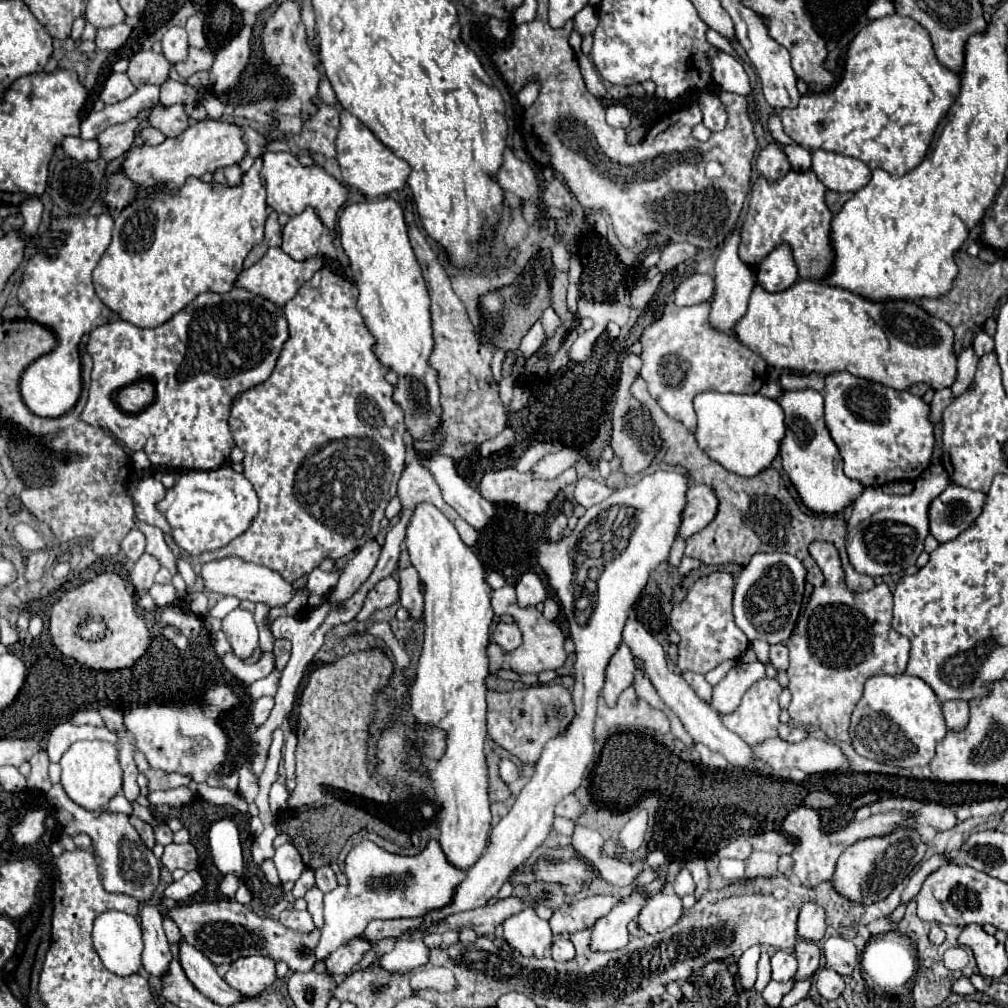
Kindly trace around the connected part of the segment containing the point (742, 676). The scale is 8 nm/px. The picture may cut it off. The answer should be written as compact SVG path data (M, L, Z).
M751 662L731 668L727 676L713 688L711 708L719 716L735 712L747 688L761 678L765 678L765 666L761 662Z

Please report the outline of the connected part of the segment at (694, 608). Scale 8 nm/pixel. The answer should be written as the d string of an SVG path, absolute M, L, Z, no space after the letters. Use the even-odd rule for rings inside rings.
M711 572L709 576L699 578L693 588L689 588L687 596L673 608L671 626L679 632L679 660L677 668L681 672L699 672L707 674L723 660L737 660L747 648L747 636L735 626L731 614L731 596L733 596L735 578L729 572Z

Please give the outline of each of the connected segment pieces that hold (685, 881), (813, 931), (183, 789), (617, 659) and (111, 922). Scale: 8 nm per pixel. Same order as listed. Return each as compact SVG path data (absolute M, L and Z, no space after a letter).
M681 866L681 874L677 876L673 888L675 888L675 892L677 892L679 896L687 896L687 894L693 894L693 892L695 892L693 878L691 878L691 874L685 870L685 866Z
M805 902L799 912L799 924L797 924L799 938L811 940L811 942L821 940L825 936L825 928L827 928L825 918L827 918L825 910L819 904Z
M179 786L179 788L173 788L173 790L151 792L149 794L151 804L165 804L165 806L171 806L171 808L185 806L185 804L191 802L191 798L193 798L193 794L191 794L191 790L187 786Z
M619 644L605 670L603 698L607 700L607 704L615 704L619 692L623 692L627 684L633 684L633 672L635 672L635 662L631 650L625 644Z
M109 910L95 920L93 944L105 968L117 976L131 976L141 968L143 938L137 918Z

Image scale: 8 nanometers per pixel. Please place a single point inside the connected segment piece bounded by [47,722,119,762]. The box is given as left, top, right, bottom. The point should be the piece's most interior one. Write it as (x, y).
(62, 736)

